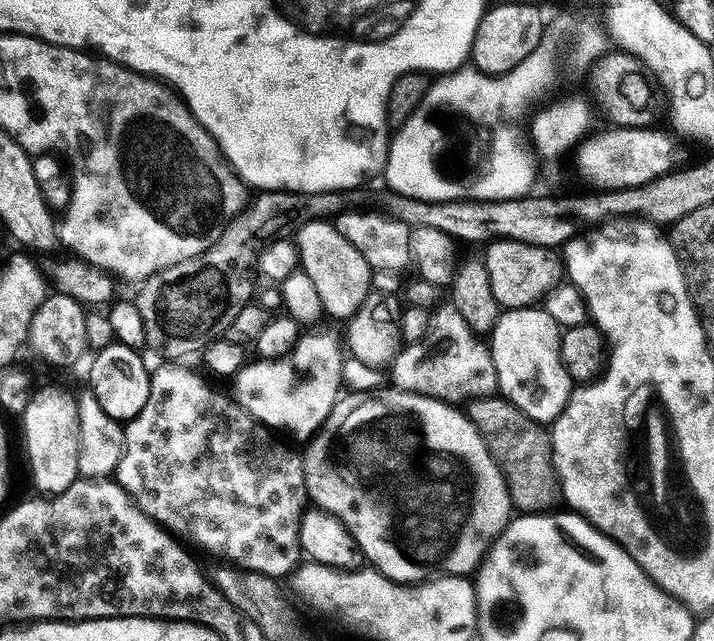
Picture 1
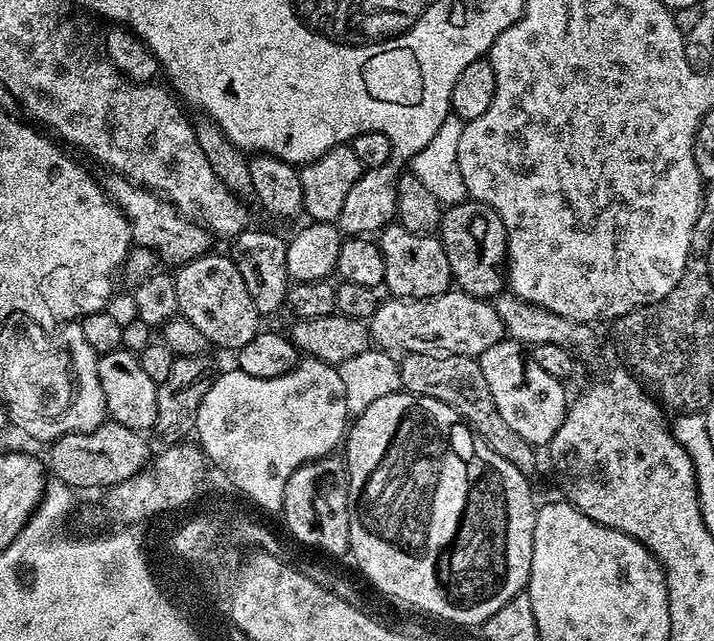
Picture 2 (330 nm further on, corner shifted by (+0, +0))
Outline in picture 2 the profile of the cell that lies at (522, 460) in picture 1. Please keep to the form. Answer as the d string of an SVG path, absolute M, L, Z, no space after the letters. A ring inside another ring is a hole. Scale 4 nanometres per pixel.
M410 352L403 359L399 361L400 387L403 391L413 392L416 396L438 398L442 402L446 402L446 406L450 406L458 413L471 426L472 431L482 437L498 455L506 458L506 462L510 462L510 466L517 468L526 477L535 477L537 449L530 442L526 442L526 438L522 438L522 434L510 430L506 418L502 418L502 414L498 414L498 406L494 406L494 394L490 394L490 385L486 383L486 374L482 374L482 366L477 357L446 356L435 352Z

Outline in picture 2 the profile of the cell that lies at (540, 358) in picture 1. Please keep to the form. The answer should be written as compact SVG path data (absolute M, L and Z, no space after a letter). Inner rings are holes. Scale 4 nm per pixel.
M502 339L478 359L482 374L486 374L486 383L490 385L490 394L494 394L494 406L498 406L498 414L506 418L510 430L522 434L522 438L534 446L547 446L564 421L566 401L563 383L550 378L550 374L534 362L531 351L519 340Z

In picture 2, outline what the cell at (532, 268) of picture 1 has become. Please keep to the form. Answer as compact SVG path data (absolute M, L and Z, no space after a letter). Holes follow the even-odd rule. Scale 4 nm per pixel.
M471 198L464 200L461 204L447 205L440 217L438 235L446 250L446 258L450 261L455 287L459 291L481 298L495 298L505 291L506 272L502 265L508 254L508 235L502 218L491 206Z

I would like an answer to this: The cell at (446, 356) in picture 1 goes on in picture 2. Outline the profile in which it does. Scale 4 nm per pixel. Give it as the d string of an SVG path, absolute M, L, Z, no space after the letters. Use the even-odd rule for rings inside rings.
M398 222L385 225L378 232L380 253L384 256L384 282L383 287L389 288L391 295L396 298L431 298L440 296L453 287L450 261L446 258L446 250L442 246L439 235L427 232L411 232Z

